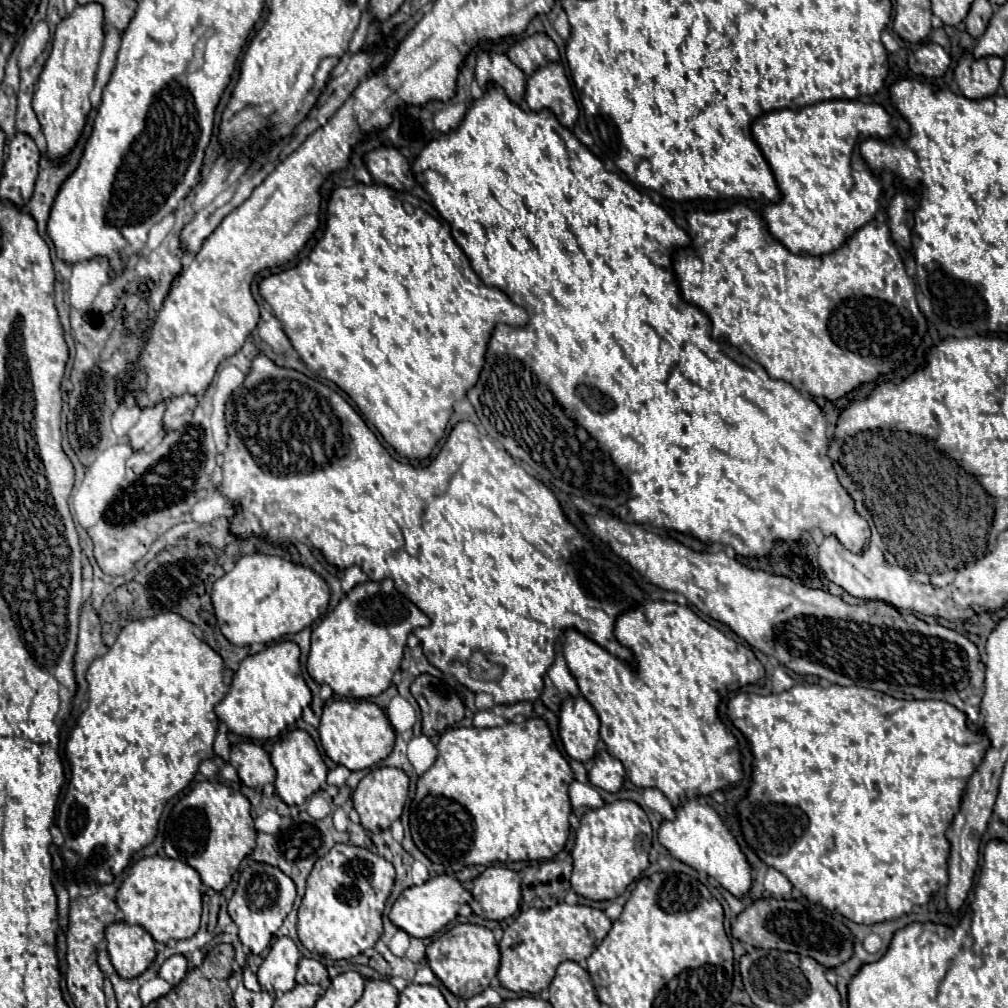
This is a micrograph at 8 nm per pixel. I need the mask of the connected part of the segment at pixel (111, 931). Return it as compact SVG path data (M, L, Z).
M123 921L111 923L105 929L105 941L111 963L123 979L139 977L157 957L155 941L143 927L133 927Z

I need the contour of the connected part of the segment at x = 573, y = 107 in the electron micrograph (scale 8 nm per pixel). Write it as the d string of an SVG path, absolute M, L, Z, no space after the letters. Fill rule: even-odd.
M549 63L547 67L537 69L531 77L527 77L525 103L531 111L553 111L559 123L567 129L573 129L579 117L579 107L575 103L569 79L559 63Z

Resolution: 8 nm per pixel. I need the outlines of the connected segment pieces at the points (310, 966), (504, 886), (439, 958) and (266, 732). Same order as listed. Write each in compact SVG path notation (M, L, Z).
M301 959L297 971L297 983L321 983L327 981L327 969L317 959Z
M487 867L473 881L473 913L483 919L501 921L511 917L521 907L519 875L507 867Z
M455 925L441 937L437 937L427 947L427 961L433 969L433 973L443 981L443 985L461 999L469 999L473 995L483 993L491 979L497 975L501 965L501 953L497 947L497 941L493 937L493 931L481 925Z
M279 641L241 661L229 693L215 705L217 717L229 727L231 733L251 739L271 739L301 719L301 713L311 703L313 695L301 675L299 659L301 649L297 643Z

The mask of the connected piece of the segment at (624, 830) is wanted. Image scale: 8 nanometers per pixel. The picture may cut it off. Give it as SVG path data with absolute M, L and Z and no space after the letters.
M613 801L583 815L573 847L573 875L571 887L577 895L593 901L615 899L641 877L649 867L653 829L645 811L635 801Z

